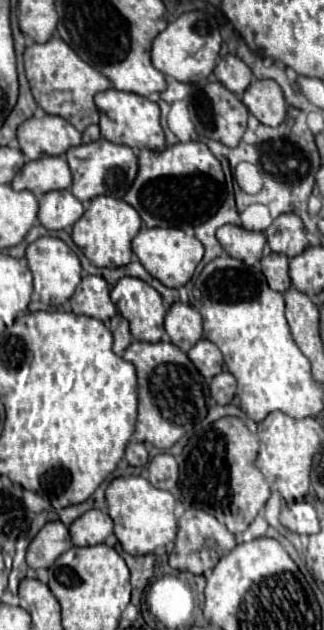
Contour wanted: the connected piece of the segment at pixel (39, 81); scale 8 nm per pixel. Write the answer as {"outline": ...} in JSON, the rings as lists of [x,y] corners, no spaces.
{"outline":[[[52,38],[46,44],[32,44],[24,50],[24,70],[30,82],[32,96],[36,104],[46,114],[62,116],[72,122],[76,130],[86,130],[90,124],[98,124],[98,110],[94,96],[110,88],[110,80],[96,68],[86,64],[64,40]]]}

